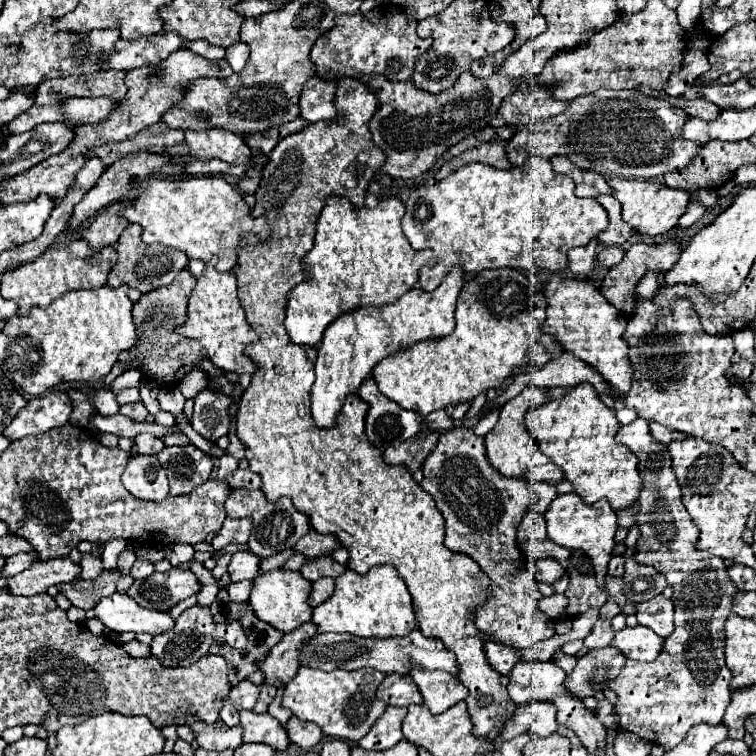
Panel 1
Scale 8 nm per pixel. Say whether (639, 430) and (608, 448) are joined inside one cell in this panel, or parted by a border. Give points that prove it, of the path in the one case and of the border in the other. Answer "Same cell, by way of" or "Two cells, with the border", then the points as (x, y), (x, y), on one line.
Two cells, with the border (622, 425), (617, 432), (616, 439), (618, 443), (625, 444), (629, 450), (632, 450), (633, 454), (638, 458), (638, 469), (642, 478), (640, 493)

